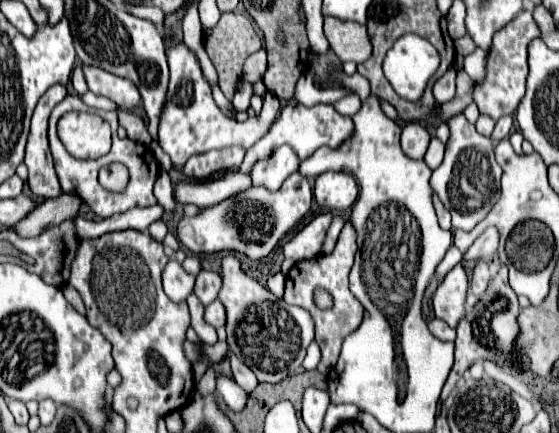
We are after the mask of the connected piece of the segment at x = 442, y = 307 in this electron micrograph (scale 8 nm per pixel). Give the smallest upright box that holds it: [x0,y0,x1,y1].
[432,264,468,328]

